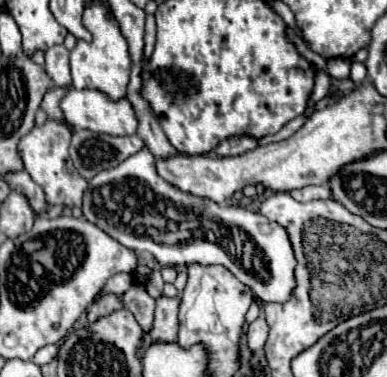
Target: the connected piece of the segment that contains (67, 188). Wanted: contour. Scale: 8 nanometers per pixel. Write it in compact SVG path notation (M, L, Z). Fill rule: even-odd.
M47 120L43 126L35 126L29 134L25 134L19 140L19 154L23 160L23 168L29 172L35 184L39 184L45 192L45 200L49 206L81 206L83 192L87 188L87 180L75 172L75 166L69 158L69 142L71 142L71 130L55 120Z

